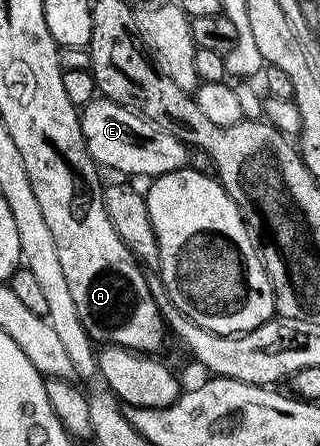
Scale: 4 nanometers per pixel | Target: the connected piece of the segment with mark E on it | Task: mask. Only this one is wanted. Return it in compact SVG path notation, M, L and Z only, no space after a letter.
M97 99L83 106L80 126L88 154L97 166L113 169L116 173L129 173L132 177L151 179L188 165L189 146L170 135L152 121L140 117L125 105L107 99Z

